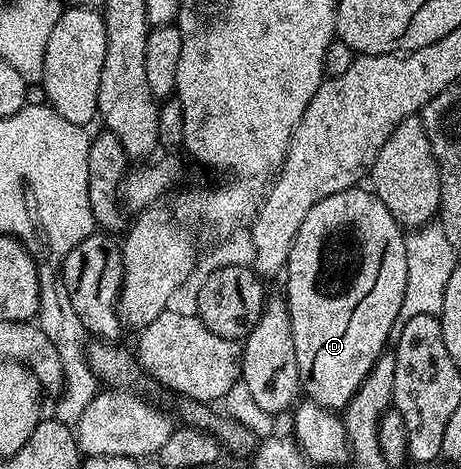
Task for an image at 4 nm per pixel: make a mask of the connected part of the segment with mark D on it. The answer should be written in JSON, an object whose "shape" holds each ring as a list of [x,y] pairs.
{"shape":[[[355,186],[316,202],[294,237],[286,268],[286,302],[292,318],[300,386],[311,402],[333,413],[343,409],[350,397],[358,393],[358,385],[362,385],[374,361],[385,352],[384,346],[389,346],[406,292],[405,232],[377,195],[368,189],[360,190]]]}

